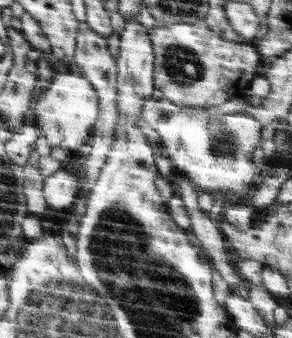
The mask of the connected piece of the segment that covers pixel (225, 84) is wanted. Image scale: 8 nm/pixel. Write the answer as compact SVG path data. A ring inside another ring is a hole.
M204 21L156 26L149 30L155 43L155 84L159 94L189 108L209 108L222 105L232 97L246 97L246 90L256 77L260 63L254 53L254 43L232 43L208 29Z

